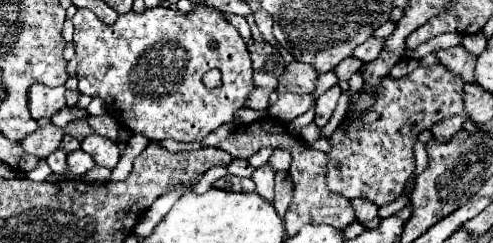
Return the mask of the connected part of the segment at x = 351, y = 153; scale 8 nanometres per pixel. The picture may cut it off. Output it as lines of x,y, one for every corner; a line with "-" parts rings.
442,63
432,67
420,65
400,79
386,75
386,79
378,83
374,107
362,111
358,119
350,119
350,113
346,113
338,129
328,137
328,189
346,199
368,199
380,207
392,203
400,197
406,181
414,173
412,147
416,137
436,121
462,113
462,95
464,79
448,71
448,67
442,67

